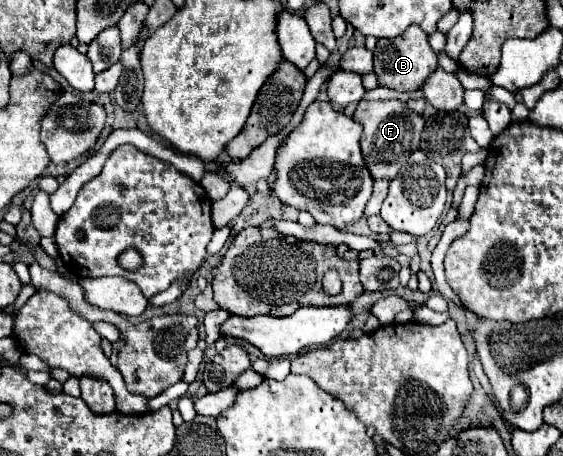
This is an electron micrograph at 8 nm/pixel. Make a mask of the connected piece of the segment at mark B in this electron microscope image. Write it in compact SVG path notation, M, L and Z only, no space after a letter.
M412 24L404 34L396 36L396 40L378 40L374 48L374 72L380 78L380 86L394 88L398 92L414 92L424 80L438 68L438 56L428 44L428 34Z

